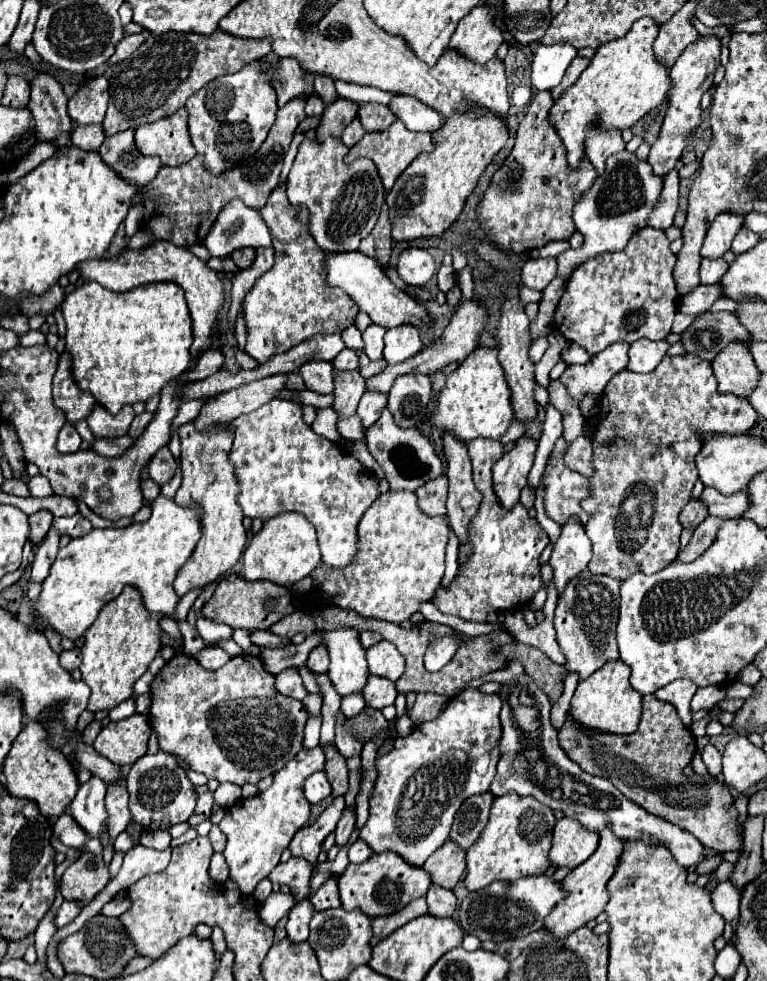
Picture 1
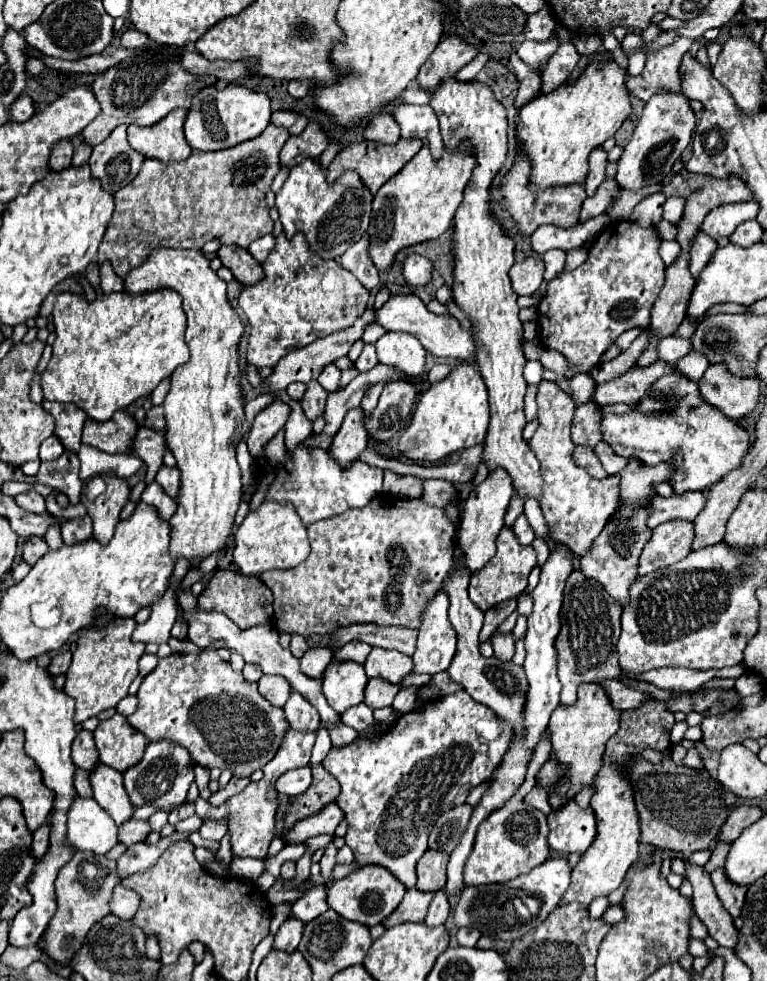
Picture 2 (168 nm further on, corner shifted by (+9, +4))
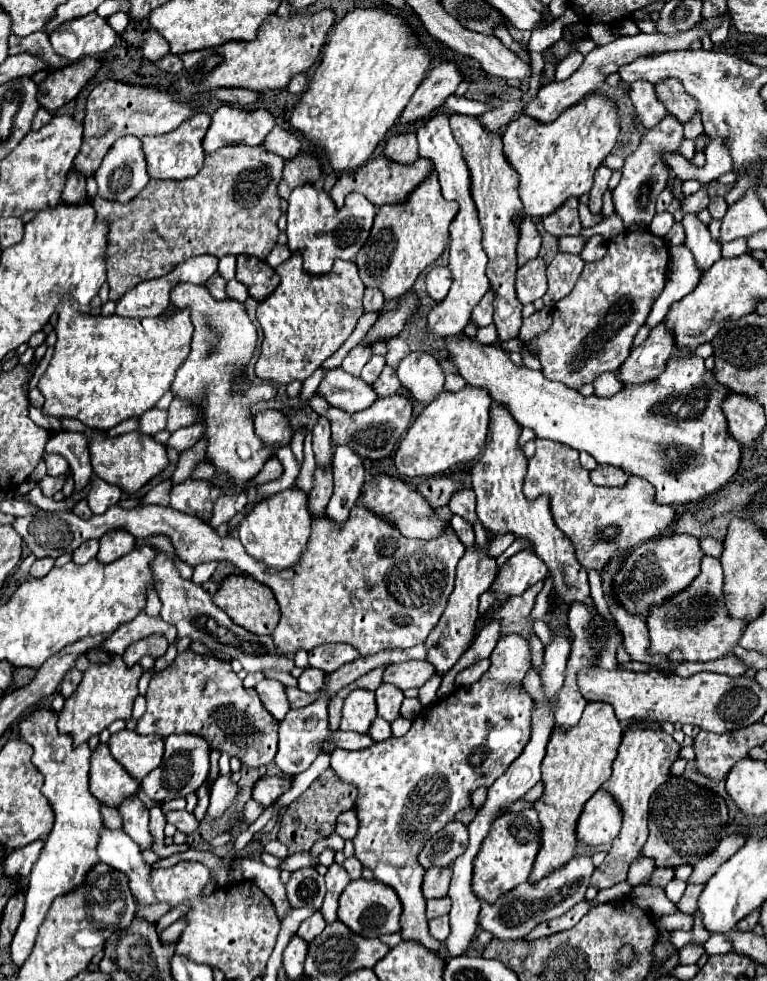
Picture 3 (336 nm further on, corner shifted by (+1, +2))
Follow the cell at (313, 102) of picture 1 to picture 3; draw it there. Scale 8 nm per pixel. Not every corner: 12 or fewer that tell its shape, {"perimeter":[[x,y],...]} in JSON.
{"perimeter":[[273,127],[265,151],[285,161],[297,155],[299,139],[291,131]]}

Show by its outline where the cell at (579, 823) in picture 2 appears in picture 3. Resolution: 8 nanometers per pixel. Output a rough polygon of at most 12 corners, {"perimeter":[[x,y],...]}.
{"perimeter":[[597,791],[585,805],[577,839],[597,847],[621,829],[621,807]]}

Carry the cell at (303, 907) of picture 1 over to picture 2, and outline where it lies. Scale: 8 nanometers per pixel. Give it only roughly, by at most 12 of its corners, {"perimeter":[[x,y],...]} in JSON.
{"perimeter":[[289,919],[275,933],[275,949],[295,951],[305,923]]}

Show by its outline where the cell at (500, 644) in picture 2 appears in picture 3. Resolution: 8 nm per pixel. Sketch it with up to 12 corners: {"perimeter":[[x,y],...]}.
{"perimeter":[[519,635],[405,737],[335,749],[355,857],[427,929],[417,853],[531,735]]}

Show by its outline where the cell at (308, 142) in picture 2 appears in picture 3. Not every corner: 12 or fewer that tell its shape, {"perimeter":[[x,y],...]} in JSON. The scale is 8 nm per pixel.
{"perimeter":[[297,155],[285,163],[279,197],[295,187],[315,183],[321,165],[313,155]]}

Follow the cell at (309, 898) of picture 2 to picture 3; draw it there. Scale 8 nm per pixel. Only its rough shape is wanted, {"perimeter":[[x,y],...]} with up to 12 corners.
{"perimeter":[[317,911],[301,923],[297,935],[305,943],[325,929],[321,913]]}

